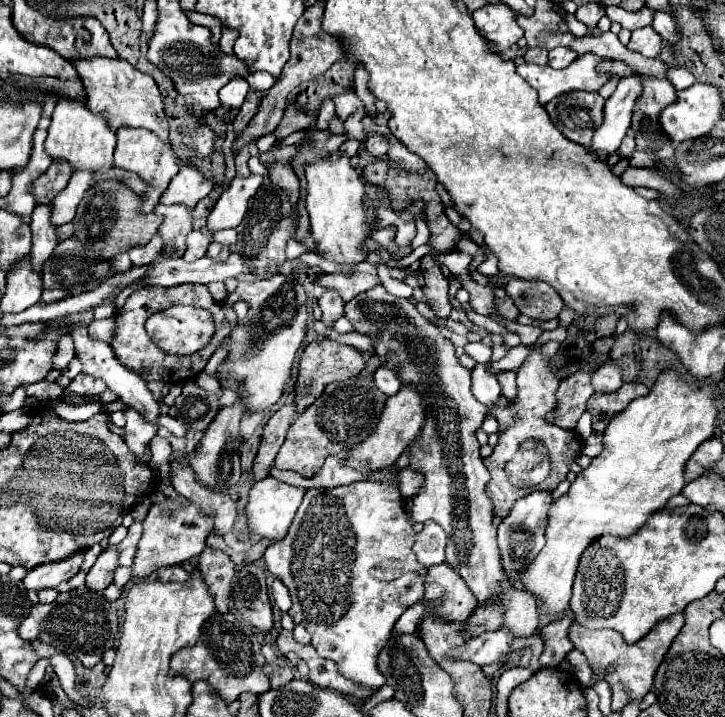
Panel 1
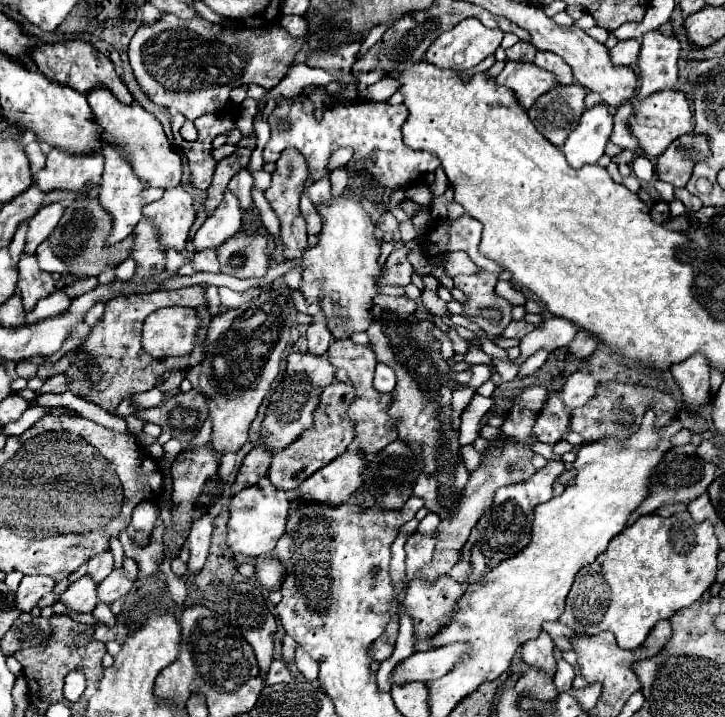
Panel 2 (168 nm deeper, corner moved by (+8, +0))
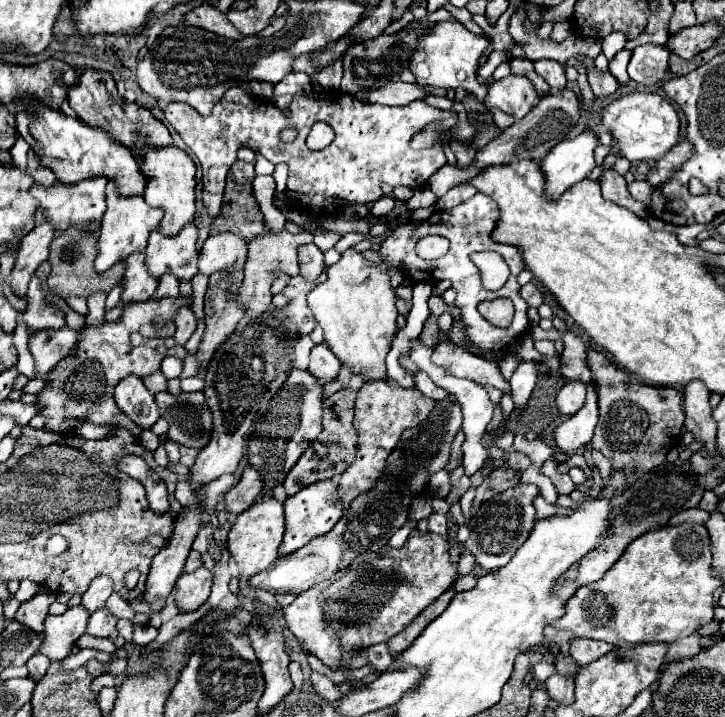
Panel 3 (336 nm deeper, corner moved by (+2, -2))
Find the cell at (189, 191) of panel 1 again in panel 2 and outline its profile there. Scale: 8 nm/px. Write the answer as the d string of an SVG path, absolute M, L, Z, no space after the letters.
M181 186L165 190L163 198L143 208L143 216L157 226L161 234L161 250L185 250L189 228L195 220L193 196Z

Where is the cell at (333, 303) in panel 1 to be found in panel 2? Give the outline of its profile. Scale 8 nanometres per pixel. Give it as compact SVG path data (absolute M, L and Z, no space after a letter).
M315 316L315 324L311 324L307 330L307 352L313 356L323 356L329 344L331 344L331 334L327 330L325 318Z

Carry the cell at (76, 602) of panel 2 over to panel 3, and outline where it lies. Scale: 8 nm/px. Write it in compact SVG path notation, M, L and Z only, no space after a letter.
M83 604L69 608L65 614L45 620L45 644L41 644L39 652L49 656L51 660L63 660L69 656L71 644L85 632L89 622L89 612Z

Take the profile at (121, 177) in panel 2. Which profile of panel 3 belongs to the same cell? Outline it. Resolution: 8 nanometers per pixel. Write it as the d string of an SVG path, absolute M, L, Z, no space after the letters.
M107 180L107 210L101 220L99 230L99 254L95 260L97 272L109 270L115 262L127 258L131 252L143 252L147 246L147 236L151 230L159 228L163 218L161 208L149 208L149 204L141 196L121 196L117 194L115 180Z

